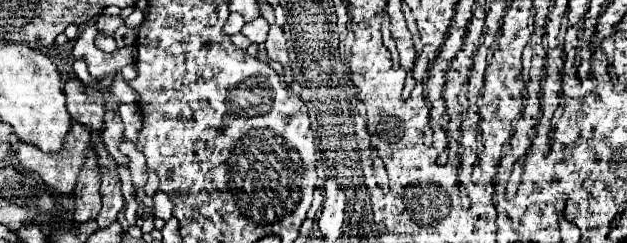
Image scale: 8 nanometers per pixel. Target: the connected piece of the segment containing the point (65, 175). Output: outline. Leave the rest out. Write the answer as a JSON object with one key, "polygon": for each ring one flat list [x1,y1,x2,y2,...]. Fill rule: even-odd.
{"polygon":[[72,121,72,131,66,135,66,141,64,141,64,147,62,147,62,153,44,153,40,151,38,147,30,145,30,143,24,143,24,141,18,141,18,149,16,149,16,157,20,159,22,167,32,171,32,173,38,173,42,177,42,181,62,193,62,195,70,195,76,187,76,177,82,169,82,163,86,159,86,151,92,147,92,135,90,135,90,129,86,129,84,125,78,125,76,121]]}

